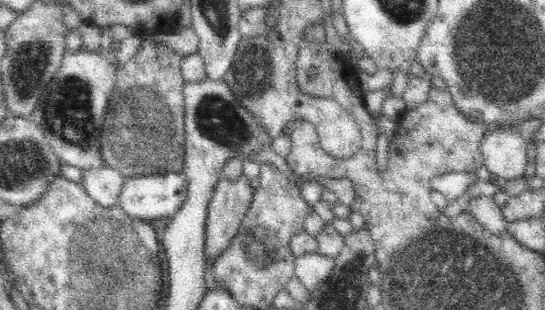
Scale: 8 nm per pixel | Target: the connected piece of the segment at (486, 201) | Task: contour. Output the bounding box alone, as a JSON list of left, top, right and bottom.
[465,195,508,236]

